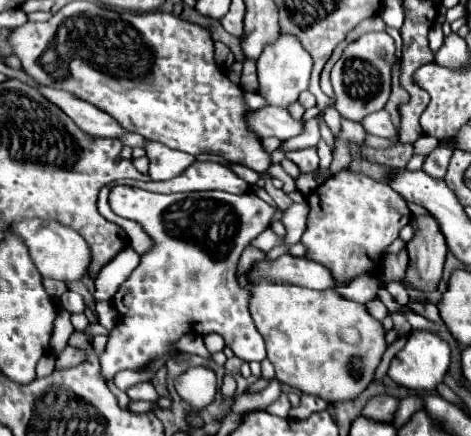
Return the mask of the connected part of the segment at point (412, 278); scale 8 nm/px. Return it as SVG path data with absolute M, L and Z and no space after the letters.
M415 218L413 226L417 234L411 242L407 242L409 266L405 274L405 284L421 292L435 292L441 280L447 244L433 218Z

